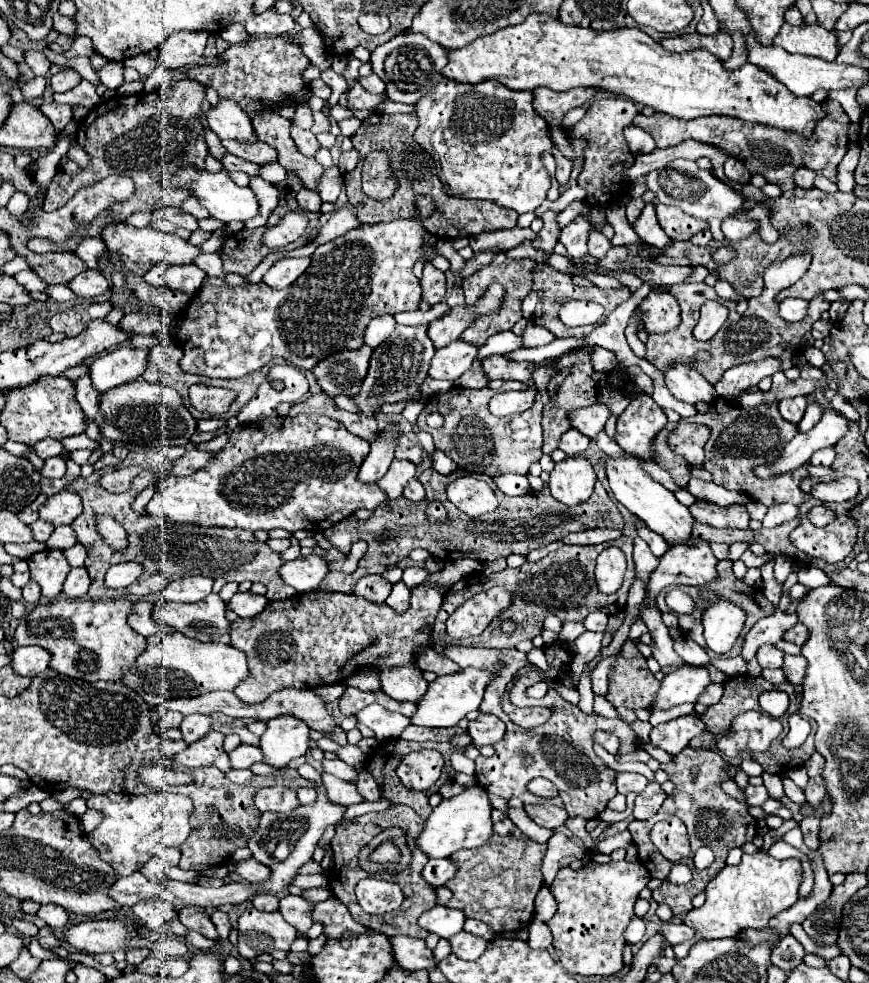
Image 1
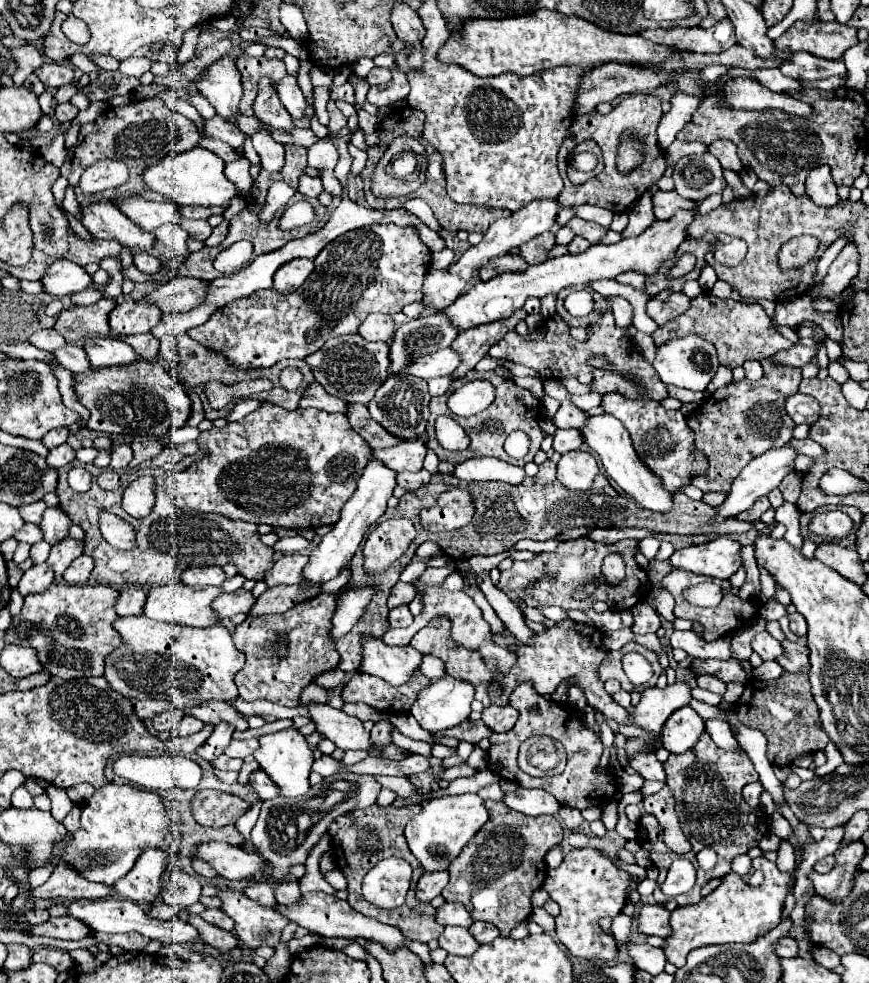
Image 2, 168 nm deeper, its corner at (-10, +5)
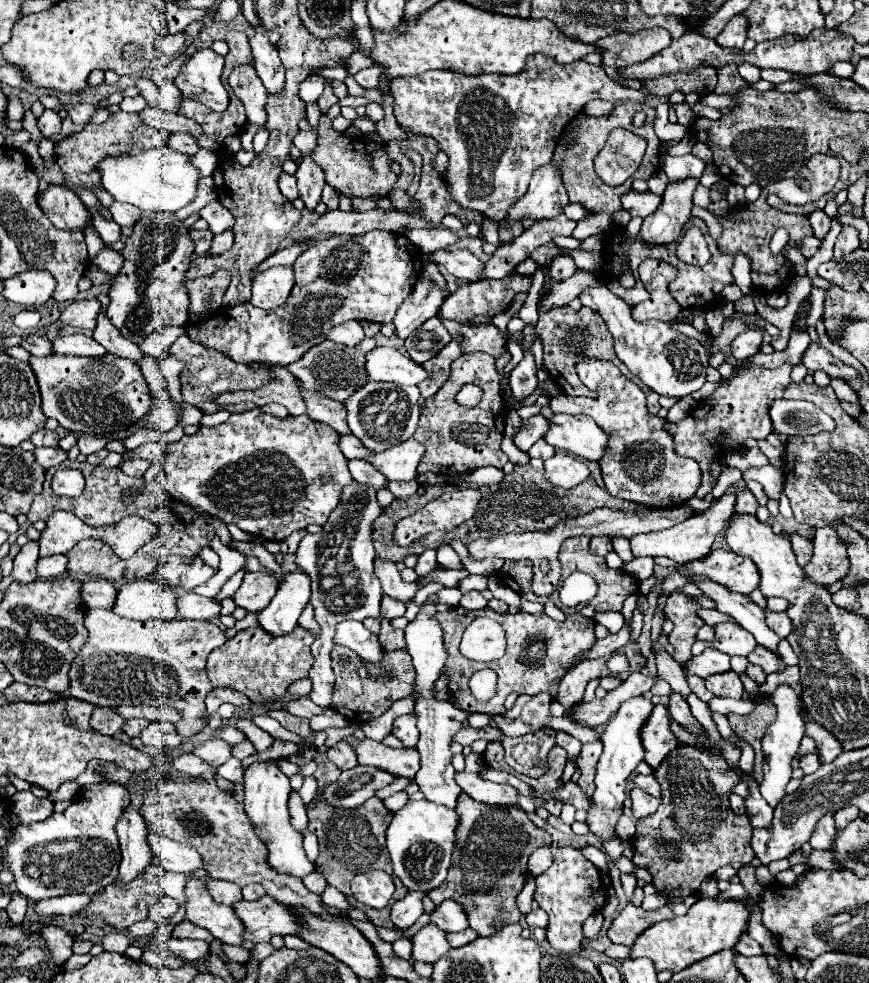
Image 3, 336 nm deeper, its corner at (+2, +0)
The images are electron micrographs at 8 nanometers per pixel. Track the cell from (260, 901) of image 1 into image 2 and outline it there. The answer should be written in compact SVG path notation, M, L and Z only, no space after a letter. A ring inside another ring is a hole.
M269 883L245 885L243 893L245 893L245 897L249 897L249 899L253 899L259 905L265 905L265 907L273 907L273 903L277 903L275 897L273 897L273 887Z

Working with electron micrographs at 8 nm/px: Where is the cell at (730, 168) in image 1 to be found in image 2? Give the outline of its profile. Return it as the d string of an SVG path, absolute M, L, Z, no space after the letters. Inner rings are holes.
M715 141L715 143L709 145L707 151L711 155L715 155L725 169L733 169L733 171L741 171L743 169L741 161L737 159L737 147L733 143L729 143L729 141Z

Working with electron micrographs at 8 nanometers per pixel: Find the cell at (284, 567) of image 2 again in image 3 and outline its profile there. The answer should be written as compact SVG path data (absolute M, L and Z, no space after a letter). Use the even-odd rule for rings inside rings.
M247 572L243 576L241 588L233 594L233 600L247 612L259 612L269 604L277 588L279 580L273 572Z

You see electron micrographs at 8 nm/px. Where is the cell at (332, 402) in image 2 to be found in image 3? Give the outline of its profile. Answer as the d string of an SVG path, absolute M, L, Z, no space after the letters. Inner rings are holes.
M285 366L273 368L273 380L267 386L249 392L227 392L217 396L215 401L224 406L240 402L255 402L257 406L265 406L267 402L277 402L293 416L307 414L305 400L301 400L301 386Z

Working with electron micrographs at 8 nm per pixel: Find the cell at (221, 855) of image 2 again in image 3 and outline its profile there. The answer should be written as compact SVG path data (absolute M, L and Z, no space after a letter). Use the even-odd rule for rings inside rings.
M149 832L147 838L151 844L151 864L162 867L166 872L191 874L205 866L201 862L201 854L195 848L189 848L165 836L157 836L157 832Z

